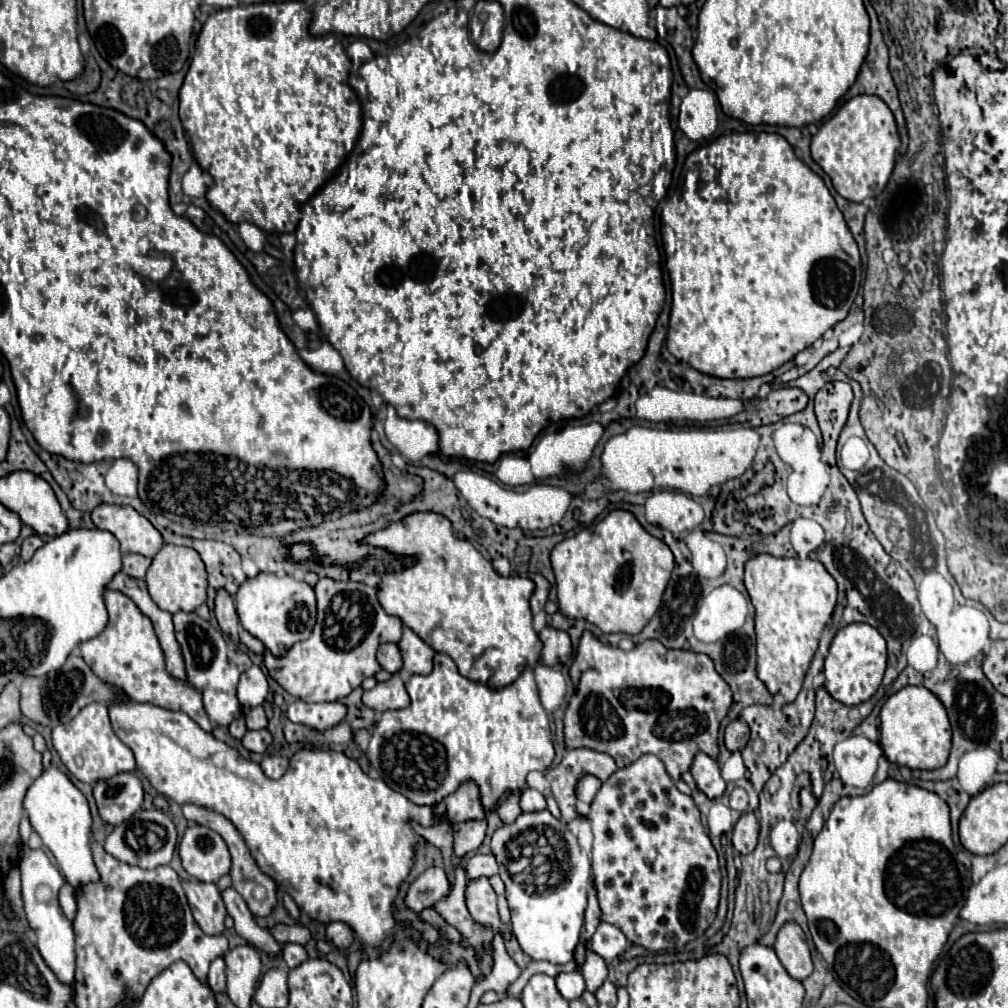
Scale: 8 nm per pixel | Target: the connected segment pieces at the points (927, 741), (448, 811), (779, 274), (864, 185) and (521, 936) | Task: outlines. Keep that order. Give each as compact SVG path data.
M903 687L893 693L879 713L879 745L891 763L909 769L939 769L947 763L951 749L951 725L943 703L925 687Z
M465 781L455 793L433 807L435 819L447 819L451 825L471 819L485 819L487 811L481 803L481 793L475 781Z
M733 133L723 135L717 141L707 143L701 149L695 149L683 167L679 185L671 197L663 201L661 207L661 241L665 249L665 265L671 279L671 319L667 333L667 349L679 359L691 365L693 369L715 375L721 379L745 379L767 375L783 363L791 361L799 351L813 345L827 329L843 321L855 301L855 295L861 285L861 259L857 243L837 209L835 199L825 187L823 179L813 173L801 159L795 157L793 147L777 133Z
M853 97L831 119L827 119L811 141L813 161L831 177L835 191L855 203L877 197L893 171L899 133L893 113L879 97Z
M547 809L533 813L523 812L512 825L503 825L497 833L493 833L491 849L499 865L499 877L505 883L505 895L511 909L513 935L517 937L523 953L527 953L535 961L549 961L553 965L565 965L573 959L575 949L579 945L579 937L581 937L583 915L587 909L587 889L589 889L589 879L591 879L591 859L579 847L577 837L561 821L561 837L565 841L567 857L563 859L563 873L557 873L557 883L551 883L551 885L543 883L545 891L537 891L539 887L535 881L529 885L515 883L507 869L507 851L505 851L507 841L538 825L550 827L550 812Z

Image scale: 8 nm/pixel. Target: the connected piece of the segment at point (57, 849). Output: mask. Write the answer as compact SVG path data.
M53 765L47 767L27 789L23 807L31 821L31 827L43 839L43 845L53 853L59 863L59 871L65 875L67 883L73 887L83 885L85 881L97 881L99 873L91 857L89 837L91 837L91 813L85 795L69 781L65 773L55 769Z

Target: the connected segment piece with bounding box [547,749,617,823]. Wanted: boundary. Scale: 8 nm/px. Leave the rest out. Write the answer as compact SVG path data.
M573 749L563 757L559 765L547 769L547 781L551 783L551 791L561 809L563 821L569 823L577 817L575 783L583 773L591 773L601 781L607 781L615 771L617 765L611 755L591 749Z

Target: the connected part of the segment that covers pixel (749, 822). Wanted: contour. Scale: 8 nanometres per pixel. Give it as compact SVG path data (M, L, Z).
M743 813L733 829L733 847L741 853L747 855L755 849L757 845L757 835L759 835L759 825L753 813Z

